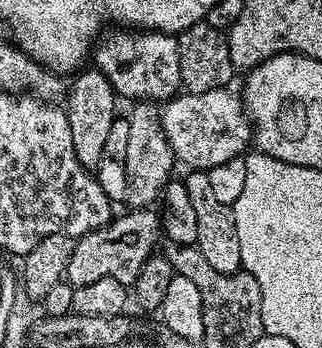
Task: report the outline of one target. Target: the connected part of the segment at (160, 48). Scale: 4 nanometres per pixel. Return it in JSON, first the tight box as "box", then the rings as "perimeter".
{"box":[92,30,182,102],"perimeter":[[[149,30],[110,31],[93,45],[92,64],[104,74],[104,78],[108,78],[123,101],[165,102],[179,95],[182,79],[177,35]]]}

